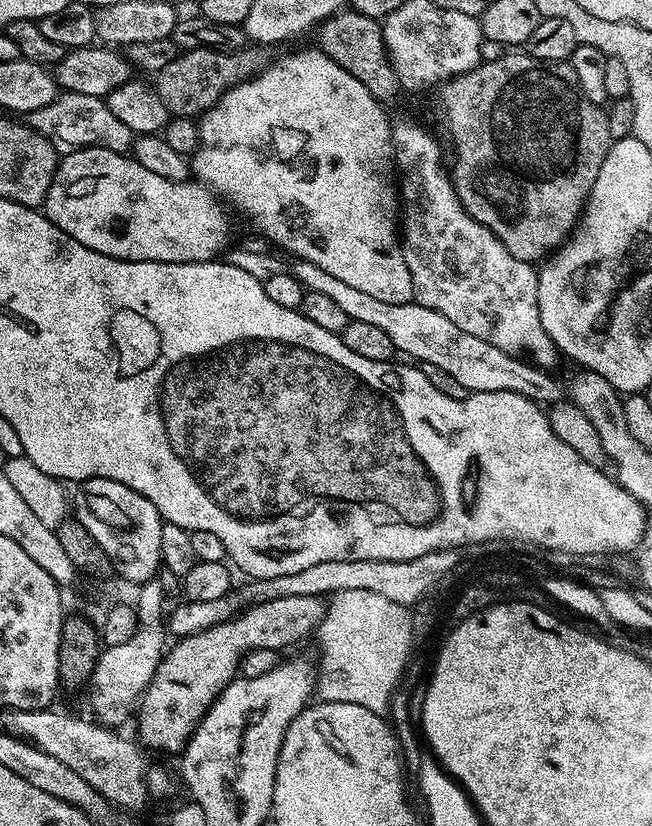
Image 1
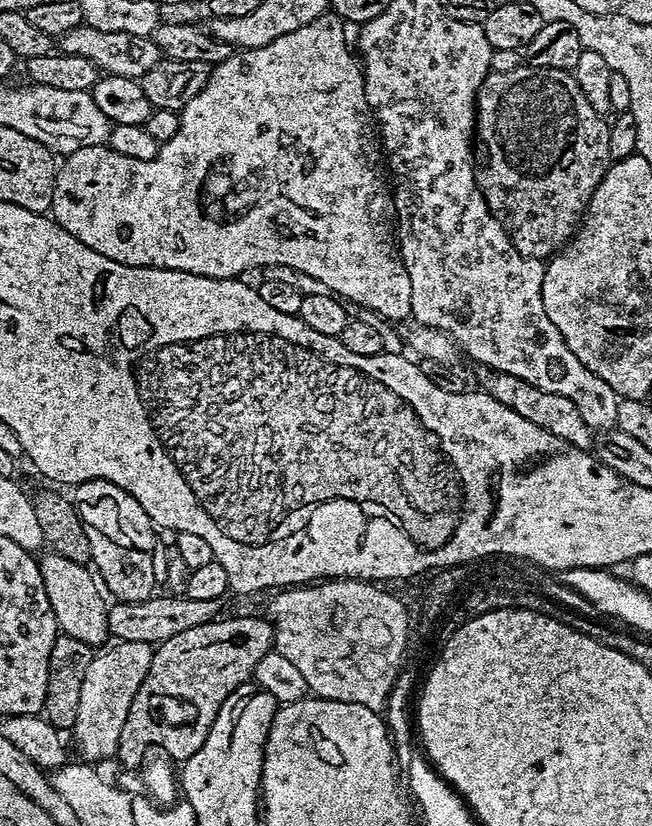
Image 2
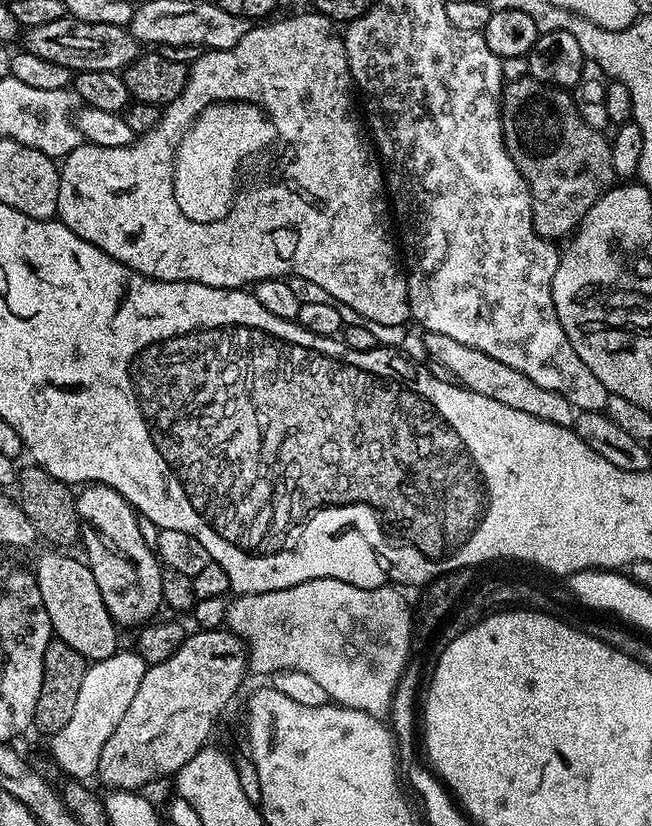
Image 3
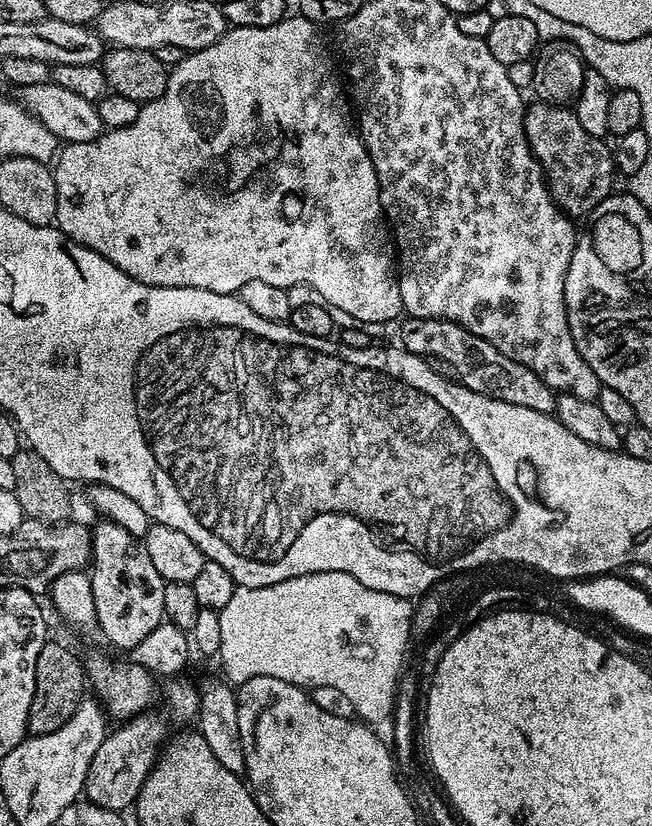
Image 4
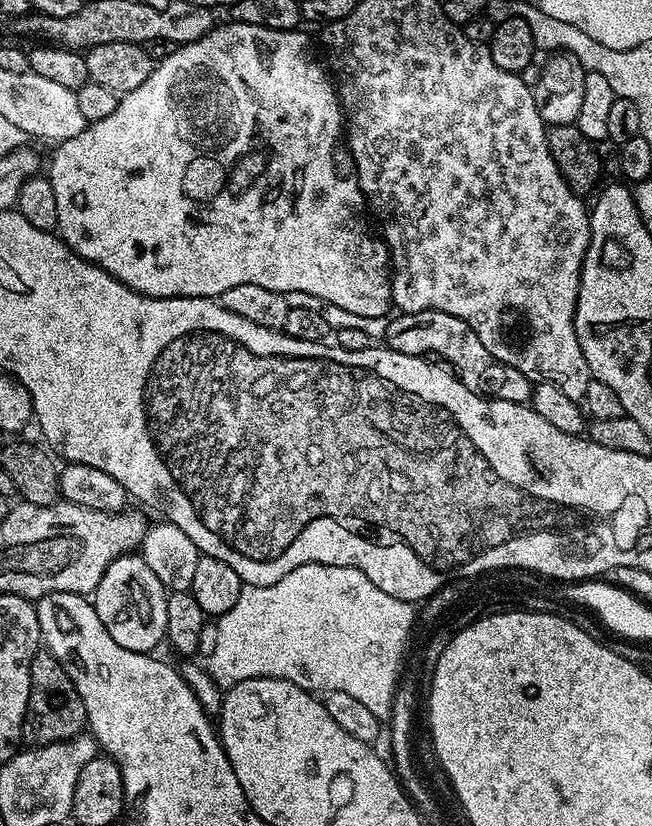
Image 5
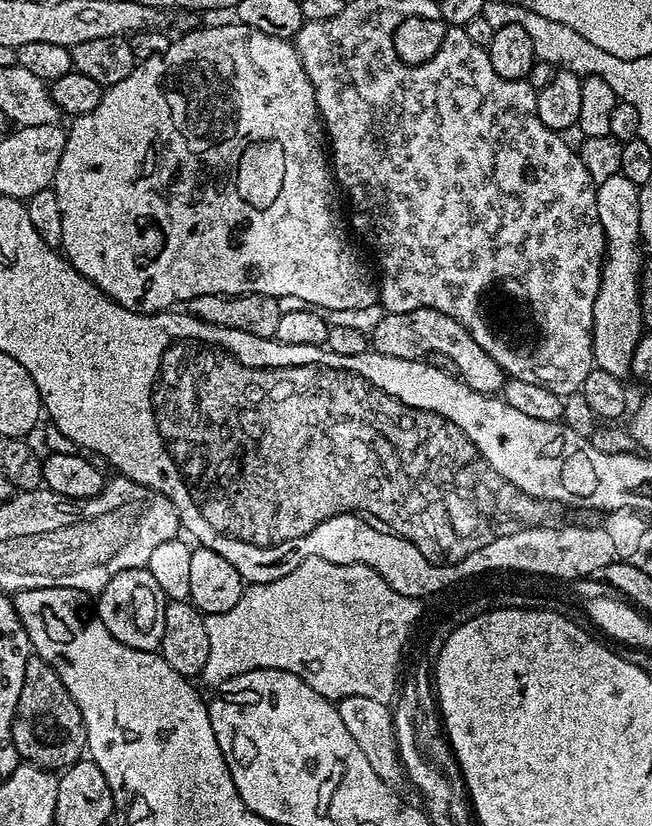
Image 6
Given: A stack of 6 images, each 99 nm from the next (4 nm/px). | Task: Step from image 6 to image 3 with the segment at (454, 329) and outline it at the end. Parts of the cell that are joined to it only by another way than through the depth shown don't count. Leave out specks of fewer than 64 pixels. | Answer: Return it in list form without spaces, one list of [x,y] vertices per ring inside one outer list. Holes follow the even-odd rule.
[[[424,332],[422,338],[425,357],[446,366],[458,378],[458,384],[474,394],[494,398],[494,402],[502,402],[502,406],[510,406],[510,410],[534,414],[534,418],[554,422],[563,428],[575,425],[578,409],[567,398],[554,390],[546,390],[546,386],[538,386],[538,382],[530,382],[530,378],[526,378],[526,374],[518,374],[514,366],[506,366],[506,362],[498,362],[498,358],[490,358],[490,354],[482,354],[482,350],[474,350],[474,346],[466,346],[466,342],[458,342],[446,334]]]

